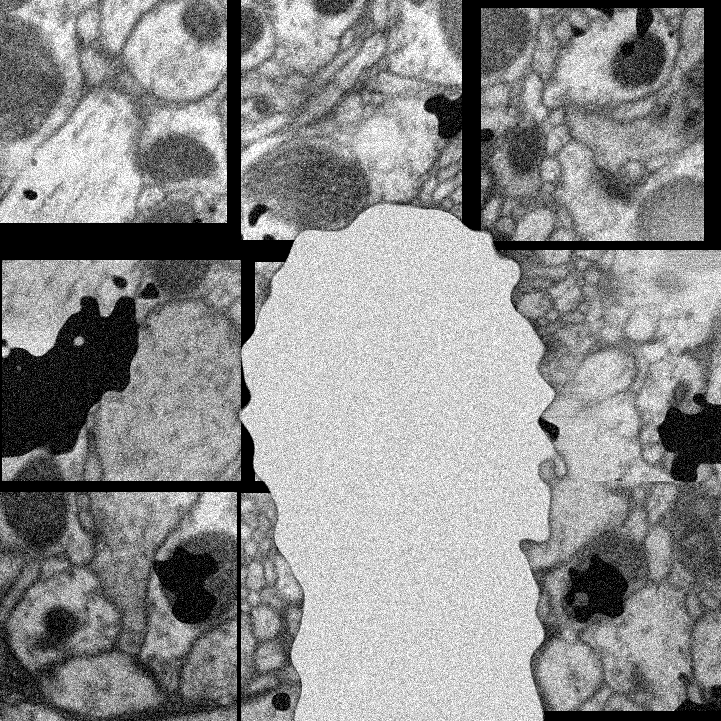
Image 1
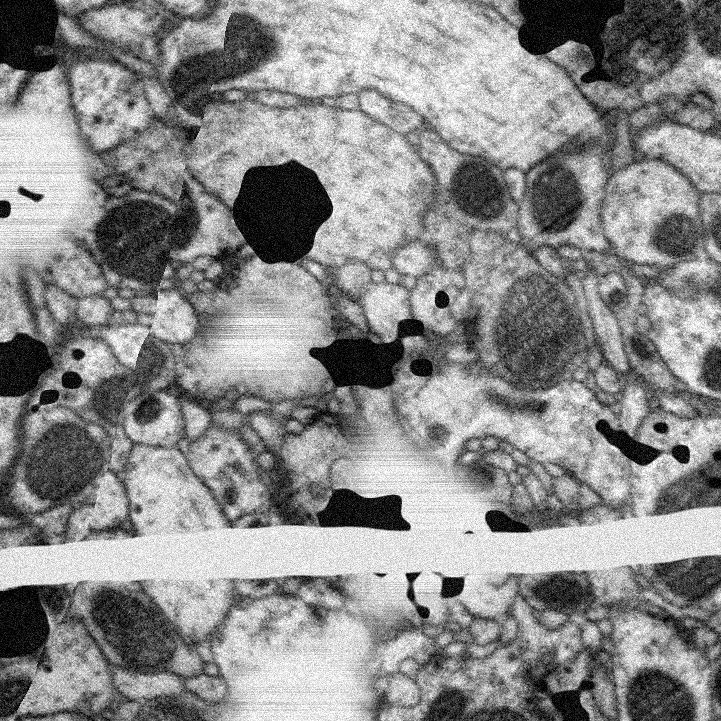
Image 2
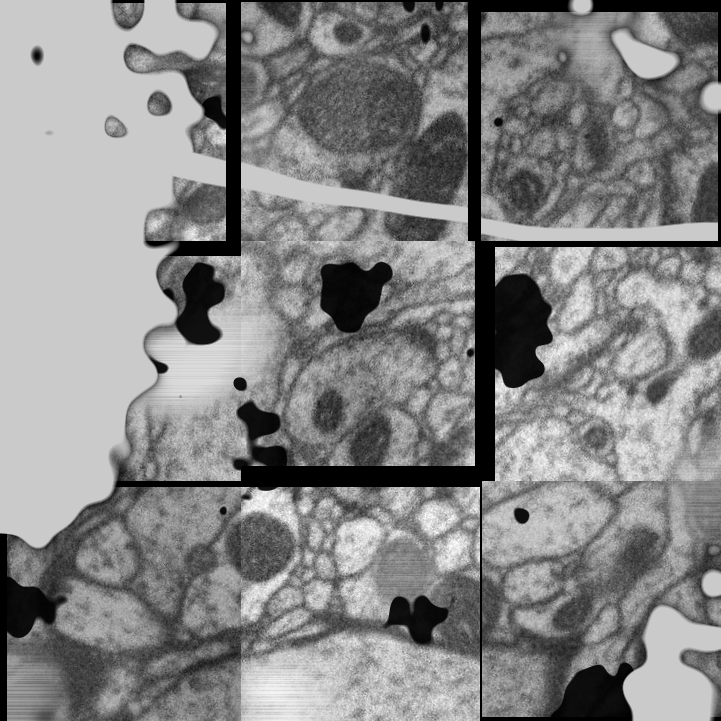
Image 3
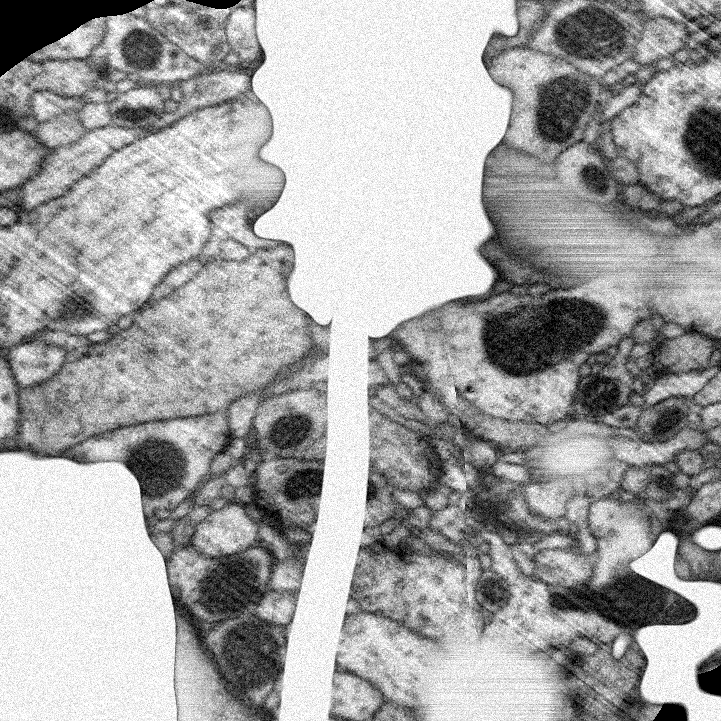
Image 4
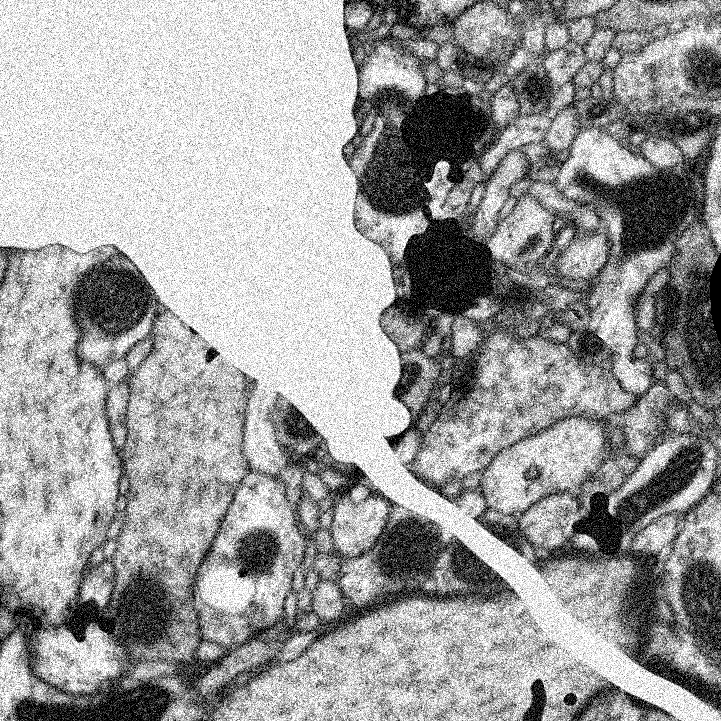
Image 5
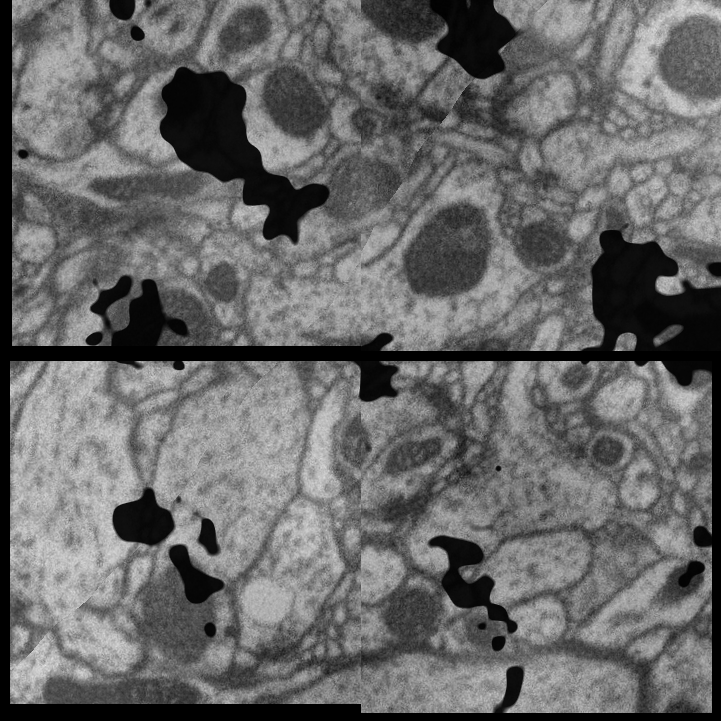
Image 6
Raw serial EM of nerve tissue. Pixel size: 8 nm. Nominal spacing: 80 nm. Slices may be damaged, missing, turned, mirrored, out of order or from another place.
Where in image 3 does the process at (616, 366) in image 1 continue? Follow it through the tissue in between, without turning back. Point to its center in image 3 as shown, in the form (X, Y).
(646, 351)

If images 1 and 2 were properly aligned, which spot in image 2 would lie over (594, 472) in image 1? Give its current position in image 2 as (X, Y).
(253, 638)

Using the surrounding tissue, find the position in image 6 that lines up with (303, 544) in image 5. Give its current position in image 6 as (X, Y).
(343, 570)

